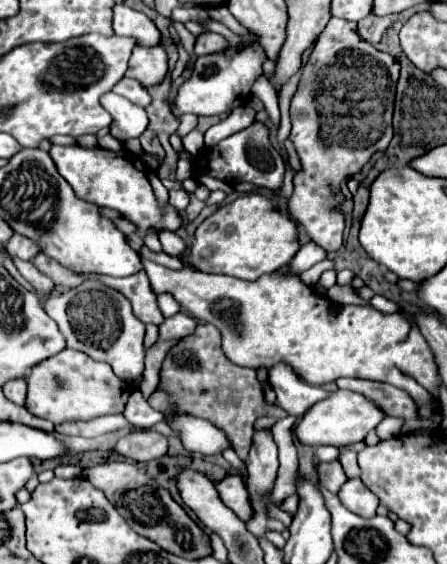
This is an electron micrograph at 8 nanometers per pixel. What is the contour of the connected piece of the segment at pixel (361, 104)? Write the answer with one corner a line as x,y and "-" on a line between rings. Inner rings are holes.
343,18
329,20
291,100
291,140
301,158
303,172
295,176
295,192
289,202
291,218
327,252
339,250
343,242
345,222
337,210
345,200
339,190
341,180
347,174
359,172
375,152
387,150
393,138
391,116
397,80
397,60
367,44
357,34
355,22

